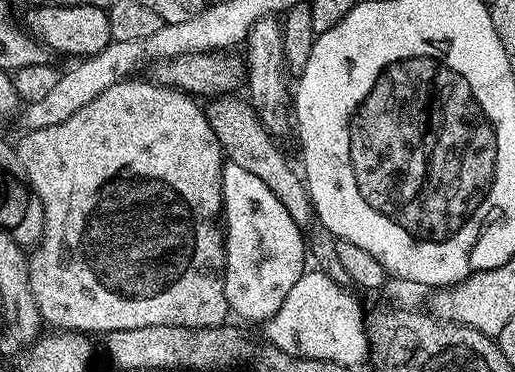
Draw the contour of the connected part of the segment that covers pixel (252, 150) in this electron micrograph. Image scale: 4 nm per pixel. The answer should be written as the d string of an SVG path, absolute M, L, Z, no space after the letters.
M218 96L213 99L211 106L205 107L206 119L212 124L212 132L222 145L222 153L232 164L244 168L244 172L252 172L252 176L259 178L262 183L272 188L272 196L288 208L288 216L296 220L296 224L303 228L310 228L316 221L313 206L310 203L310 192L306 183L300 177L299 171L286 163L286 158L274 142L275 139L262 127L256 112L251 108L245 97Z

